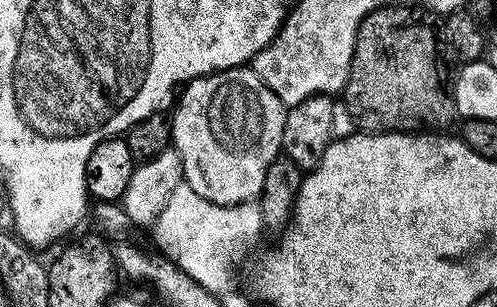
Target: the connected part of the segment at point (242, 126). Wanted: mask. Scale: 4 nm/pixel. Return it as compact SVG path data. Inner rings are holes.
M249 66L199 76L190 81L178 96L179 105L171 116L171 144L181 158L185 183L193 186L201 198L209 198L209 202L246 204L254 201L263 193L265 170L269 170L283 147L287 108L281 98L277 98L277 94L273 94L273 90L269 90Z

